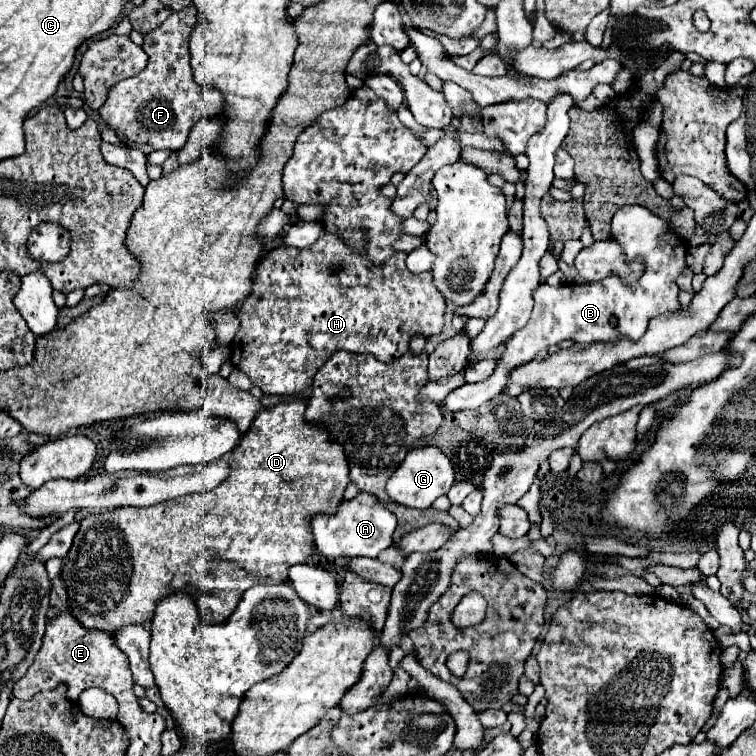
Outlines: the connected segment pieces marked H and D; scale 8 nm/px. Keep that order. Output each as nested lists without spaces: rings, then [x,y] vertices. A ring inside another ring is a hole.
[[[329,234],[321,236],[309,248],[275,248],[275,250],[271,250],[257,264],[253,290],[239,308],[241,326],[239,326],[239,332],[235,334],[235,344],[231,344],[231,362],[233,362],[233,366],[243,370],[251,378],[251,382],[255,386],[259,386],[265,394],[293,396],[293,394],[301,394],[303,390],[307,390],[313,384],[315,372],[325,364],[325,360],[329,360],[329,356],[333,356],[339,350],[347,350],[347,352],[353,352],[353,354],[373,354],[381,362],[393,362],[409,350],[409,342],[411,342],[413,336],[423,336],[423,338],[437,336],[443,328],[445,300],[441,300],[441,294],[437,292],[437,288],[433,288],[433,278],[429,276],[429,272],[423,272],[423,274],[409,272],[407,266],[405,266],[405,258],[407,258],[407,254],[399,252],[397,256],[391,256],[381,268],[369,268],[369,264],[365,264],[365,260],[357,260],[357,256],[349,256],[349,252],[345,252],[345,246],[341,244],[341,240],[337,240],[337,236],[329,236]],[[333,260],[345,260],[345,272],[333,272]]]
[[[293,400],[293,402],[283,402],[271,408],[265,408],[257,414],[255,422],[251,424],[249,432],[241,438],[239,446],[227,456],[229,464],[231,464],[231,474],[225,482],[221,482],[217,488],[203,492],[203,494],[187,494],[181,498],[175,498],[171,502],[161,502],[155,506],[147,506],[147,508],[117,508],[111,512],[101,512],[101,514],[93,514],[87,516],[81,522],[79,532],[75,534],[73,546],[69,550],[69,554],[63,558],[63,570],[61,570],[61,578],[67,586],[67,602],[69,602],[69,612],[73,612],[73,616],[77,618],[77,622],[87,628],[87,630],[103,630],[107,634],[115,634],[119,628],[129,626],[129,624],[145,624],[153,618],[155,614],[155,606],[167,598],[173,592],[192,592],[193,600],[195,600],[201,620],[205,624],[221,624],[225,622],[231,612],[235,610],[235,606],[239,604],[243,592],[255,584],[281,584],[289,580],[289,568],[293,564],[307,564],[309,556],[315,552],[315,544],[313,544],[313,536],[311,536],[311,518],[317,514],[335,514],[337,506],[343,500],[343,492],[349,484],[349,466],[345,464],[345,454],[341,452],[339,444],[333,444],[327,440],[327,432],[323,428],[311,426],[305,422],[303,414],[305,414],[305,402],[303,400]]]

